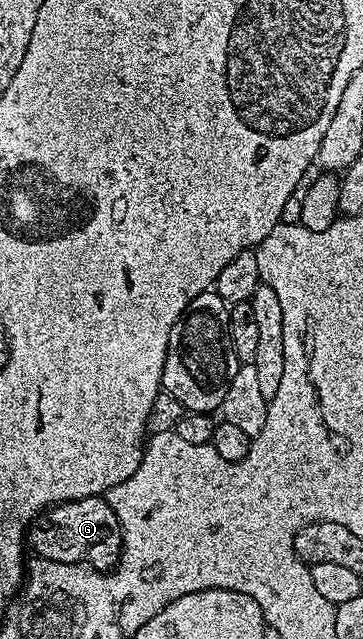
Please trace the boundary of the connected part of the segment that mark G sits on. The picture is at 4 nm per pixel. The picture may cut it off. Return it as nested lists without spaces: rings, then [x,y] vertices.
[[[105,495],[89,496],[79,500],[70,500],[66,504],[56,504],[47,508],[34,519],[28,529],[28,544],[35,557],[52,562],[83,563],[87,568],[110,570],[117,565],[122,555],[122,527]]]

